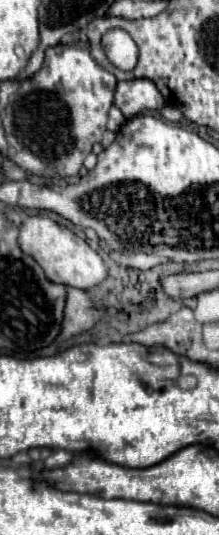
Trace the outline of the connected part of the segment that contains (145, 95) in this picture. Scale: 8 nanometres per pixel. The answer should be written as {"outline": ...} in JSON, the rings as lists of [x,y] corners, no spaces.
{"outline":[[[142,78],[142,80],[118,82],[114,94],[114,106],[120,108],[120,112],[126,118],[132,118],[142,110],[160,110],[162,106],[166,106],[166,100],[152,82]]]}

